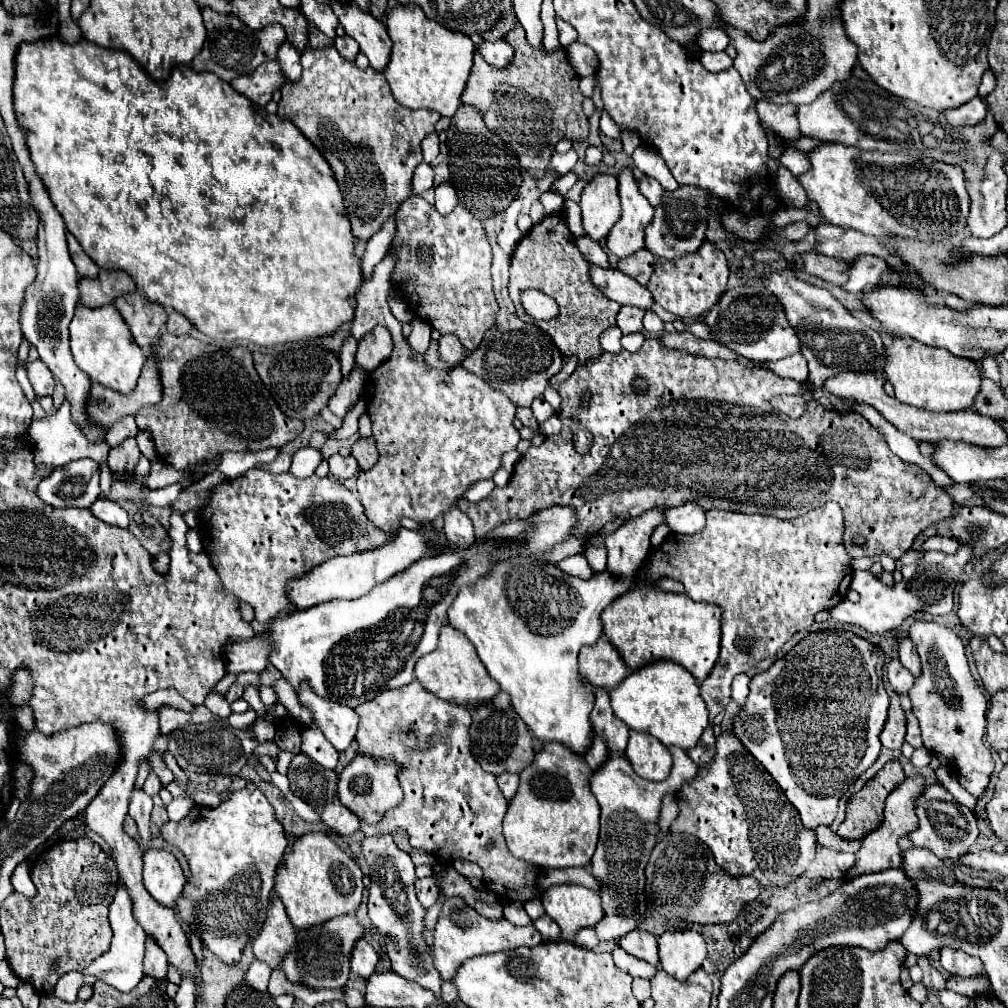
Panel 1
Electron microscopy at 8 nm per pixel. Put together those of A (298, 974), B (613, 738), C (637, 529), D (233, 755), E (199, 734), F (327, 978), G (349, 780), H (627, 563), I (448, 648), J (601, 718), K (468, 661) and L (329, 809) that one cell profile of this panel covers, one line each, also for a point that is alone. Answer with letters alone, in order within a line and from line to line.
A F
B J
C H
D E
G
I K
L

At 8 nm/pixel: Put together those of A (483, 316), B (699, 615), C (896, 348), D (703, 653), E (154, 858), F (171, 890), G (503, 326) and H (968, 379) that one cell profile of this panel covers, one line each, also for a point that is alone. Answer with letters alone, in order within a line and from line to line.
A
B D
C H
E F
G

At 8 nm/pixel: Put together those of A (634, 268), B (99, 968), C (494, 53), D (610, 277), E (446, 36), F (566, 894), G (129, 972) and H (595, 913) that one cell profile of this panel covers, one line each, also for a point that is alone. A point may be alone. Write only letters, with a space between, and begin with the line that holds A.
A
B G
C
D
E
F H

